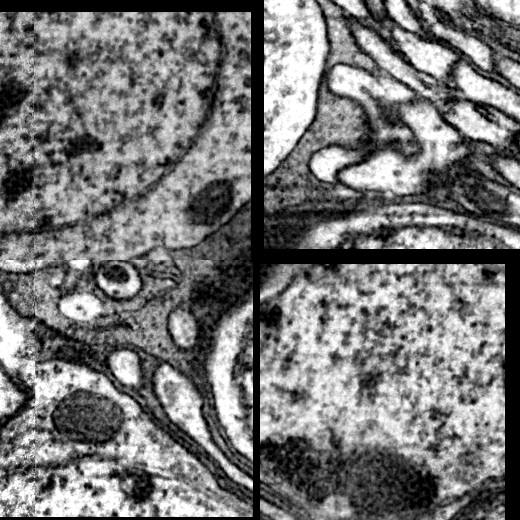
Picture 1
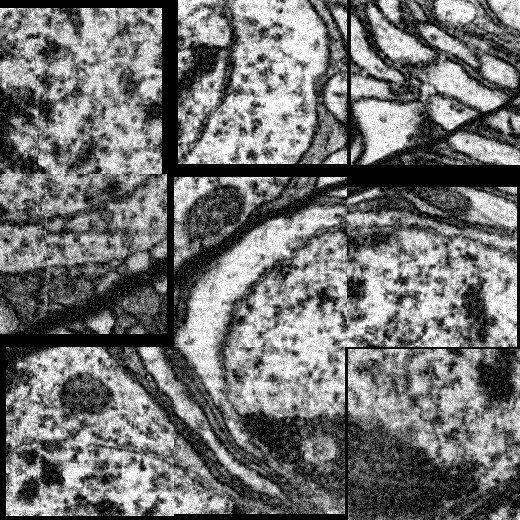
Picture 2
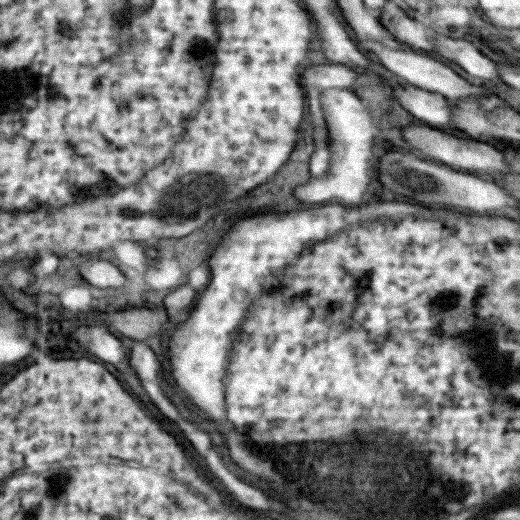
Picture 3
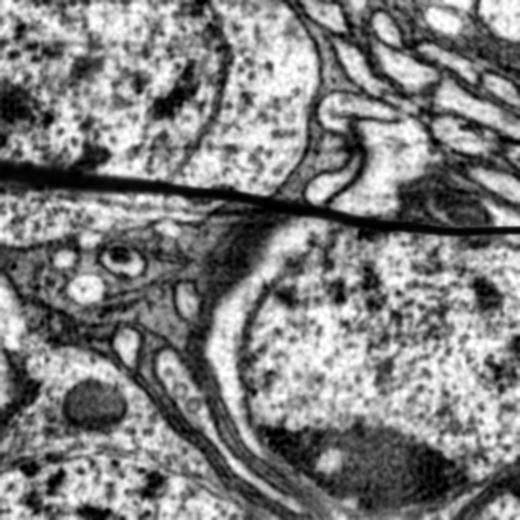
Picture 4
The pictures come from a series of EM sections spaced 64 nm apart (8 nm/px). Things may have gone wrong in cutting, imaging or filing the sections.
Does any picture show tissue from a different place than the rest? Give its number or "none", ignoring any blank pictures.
none

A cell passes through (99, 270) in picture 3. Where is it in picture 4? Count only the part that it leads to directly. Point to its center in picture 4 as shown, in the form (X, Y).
(123, 260)

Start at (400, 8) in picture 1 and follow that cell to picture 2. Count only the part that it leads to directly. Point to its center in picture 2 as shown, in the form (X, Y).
(388, 1)

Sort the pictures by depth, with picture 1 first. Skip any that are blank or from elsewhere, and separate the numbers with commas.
1, 4, 2, 3

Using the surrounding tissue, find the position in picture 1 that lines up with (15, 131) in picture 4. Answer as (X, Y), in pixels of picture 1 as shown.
(9, 117)

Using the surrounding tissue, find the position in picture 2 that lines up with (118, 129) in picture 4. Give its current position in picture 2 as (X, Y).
(114, 129)

